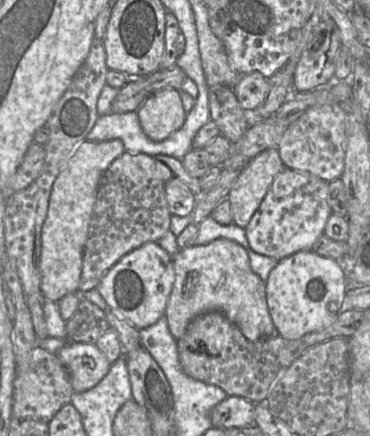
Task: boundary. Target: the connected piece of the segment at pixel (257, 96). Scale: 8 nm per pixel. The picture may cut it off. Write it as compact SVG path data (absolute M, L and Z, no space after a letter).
M259 72L241 75L234 92L241 107L248 113L260 107L268 94L268 79Z

